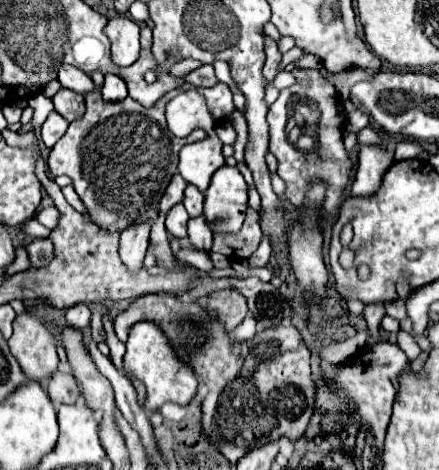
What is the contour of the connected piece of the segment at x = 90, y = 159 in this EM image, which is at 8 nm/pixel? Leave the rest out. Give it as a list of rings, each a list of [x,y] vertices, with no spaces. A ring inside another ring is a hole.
[[[183,85],[171,93],[167,93],[163,99],[157,101],[155,107],[145,109],[141,107],[137,101],[133,101],[131,97],[123,99],[123,101],[105,101],[101,97],[99,89],[93,89],[91,93],[85,95],[85,105],[87,111],[81,119],[75,119],[65,137],[59,139],[59,143],[51,149],[47,165],[53,177],[57,175],[69,175],[73,179],[73,187],[77,191],[77,195],[81,197],[81,201],[85,203],[85,207],[89,209],[89,217],[93,223],[101,225],[107,231],[123,231],[125,227],[133,225],[133,223],[141,223],[141,221],[149,221],[157,215],[159,209],[159,199],[167,187],[167,183],[171,181],[173,173],[177,171],[177,155],[179,149],[185,145],[185,139],[177,139],[165,125],[165,105],[179,93],[193,89],[191,85]],[[111,119],[111,137],[101,137],[101,133],[95,133],[97,127],[101,127],[103,123],[107,123]]]

